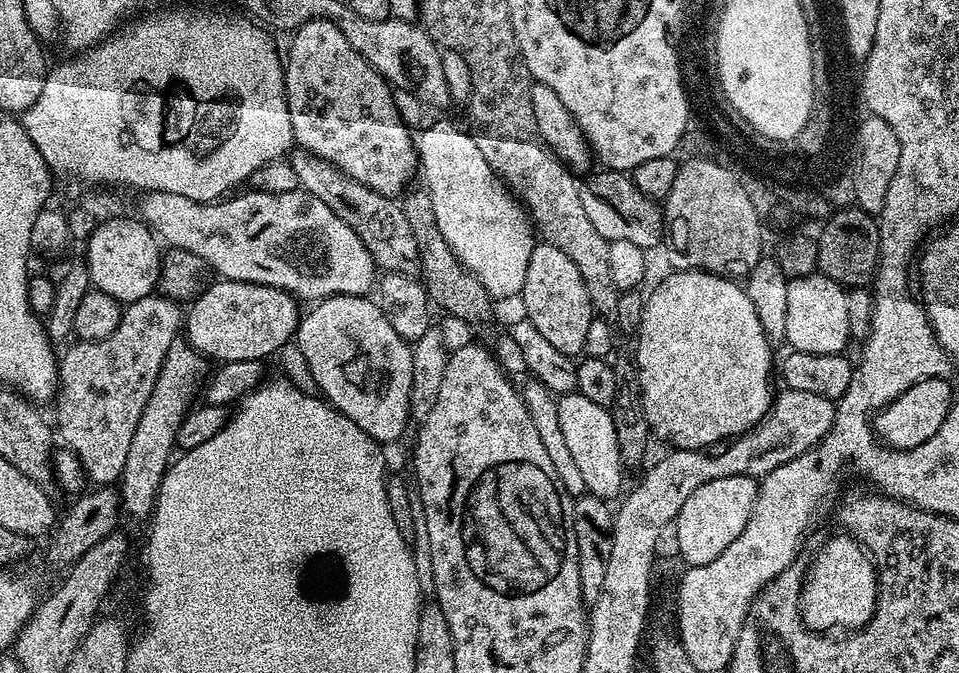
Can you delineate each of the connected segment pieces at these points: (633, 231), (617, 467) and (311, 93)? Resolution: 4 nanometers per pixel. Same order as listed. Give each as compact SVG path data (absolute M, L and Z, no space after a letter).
M620 170L600 171L604 172L597 176L589 175L589 180L583 181L580 190L586 218L590 218L594 230L598 230L598 234L602 234L602 238L609 242L634 242L634 246L643 249L659 245L666 236L666 221L661 205L642 194L631 175Z
M575 390L563 393L558 399L558 418L567 447L584 479L587 491L601 500L608 502L622 486L622 471L616 432L611 420L610 410L595 405L580 392Z
M314 19L307 21L295 30L294 35L291 38L293 38L292 45L288 48L288 56L286 52L286 63L283 65L283 70L284 94L288 101L288 113L290 114L290 126L292 127L293 141L295 141L303 151L309 152L311 156L317 156L326 162L330 162L339 170L339 172L344 173L344 175L348 176L351 180L357 180L362 186L366 186L370 190L374 190L383 196L391 196L393 198L399 197L401 193L409 187L407 184L408 179L412 176L412 171L417 171L418 144L414 139L414 136L412 138L411 134L408 133L408 128L404 125L404 120L400 117L400 112L396 109L395 102L392 101L393 89L389 87L384 77L380 76L367 61L363 60L363 58L351 48L351 42L343 36L342 30L339 29L339 26L335 22L329 19Z

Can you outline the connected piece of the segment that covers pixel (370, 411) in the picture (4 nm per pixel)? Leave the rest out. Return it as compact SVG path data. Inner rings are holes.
M337 294L319 301L313 308L316 309L314 309L309 316L307 316L307 314L301 315L294 339L298 346L301 347L302 353L305 355L310 374L313 375L319 391L327 400L327 403L339 410L343 416L354 421L354 423L357 424L371 440L375 440L376 443L381 446L387 446L391 440L396 440L403 434L404 426L406 422L409 422L410 420L408 395L410 394L410 386L412 385L412 350L409 341L400 337L394 330L394 326L390 326L390 322L386 322L386 318L380 312L379 303L372 301L371 304L371 302L368 301L368 298L365 298L364 296L342 296Z

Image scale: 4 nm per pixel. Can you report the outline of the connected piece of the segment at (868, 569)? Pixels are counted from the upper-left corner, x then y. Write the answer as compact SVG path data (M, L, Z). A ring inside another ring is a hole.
M843 535L830 539L809 565L800 595L800 605L805 612L804 625L809 630L860 630L872 620L876 609L879 581L876 579L875 563L853 537Z

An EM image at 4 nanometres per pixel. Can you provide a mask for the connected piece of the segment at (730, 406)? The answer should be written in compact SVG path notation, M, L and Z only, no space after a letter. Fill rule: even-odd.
M673 270L664 282L647 293L638 331L640 341L636 344L636 368L640 371L640 392L644 395L642 403L645 414L648 416L648 423L651 425L651 431L657 437L660 435L662 439L669 440L672 443L670 445L677 449L704 450L710 446L707 444L716 444L719 440L724 439L727 441L729 438L737 438L752 431L768 415L774 399L774 391L772 392L773 345L765 334L745 289L735 279L711 270L687 271Z

